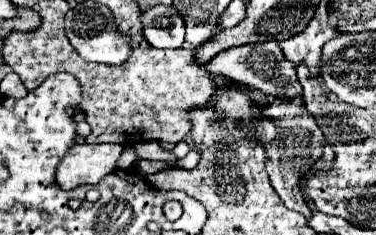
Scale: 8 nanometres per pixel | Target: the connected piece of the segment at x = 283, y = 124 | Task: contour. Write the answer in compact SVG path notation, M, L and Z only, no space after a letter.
M296 97L294 101L274 99L264 109L264 117L272 117L280 125L280 133L276 133L276 141L270 141L270 145L264 145L266 147L266 173L270 177L270 183L288 209L298 211L308 219L312 217L312 209L308 207L298 183L312 169L312 165L322 157L324 135L320 127L316 125L316 119L306 111L302 97Z

